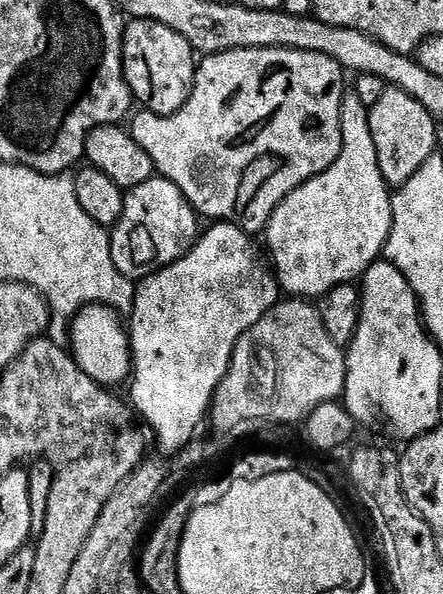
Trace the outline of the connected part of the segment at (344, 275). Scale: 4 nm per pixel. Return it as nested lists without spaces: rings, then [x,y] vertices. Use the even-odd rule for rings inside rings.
[[[355,92],[345,93],[342,100],[342,112],[340,113],[342,152],[338,152],[338,160],[334,160],[334,164],[330,164],[330,168],[326,168],[326,172],[314,176],[309,182],[304,182],[294,192],[290,192],[290,196],[286,196],[286,200],[282,200],[282,204],[278,204],[278,208],[270,216],[267,228],[262,232],[262,239],[264,238],[265,244],[268,245],[266,254],[267,257],[268,254],[272,257],[270,262],[274,267],[274,275],[279,283],[279,289],[293,299],[319,300],[324,297],[326,292],[330,292],[330,288],[338,288],[347,282],[355,283],[383,255],[384,245],[390,236],[390,228],[392,227],[392,194],[390,193],[388,182],[382,176],[382,168],[378,168],[378,148],[374,148],[374,135],[370,133],[369,109],[370,107],[366,104],[362,104],[362,100],[358,100]]]

